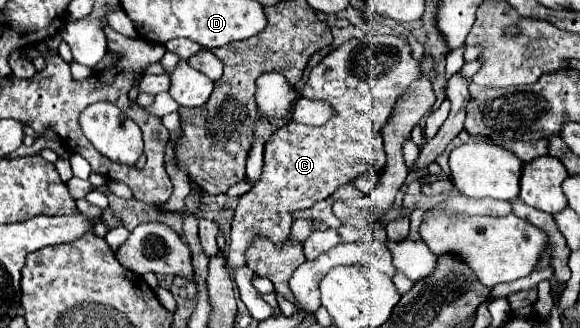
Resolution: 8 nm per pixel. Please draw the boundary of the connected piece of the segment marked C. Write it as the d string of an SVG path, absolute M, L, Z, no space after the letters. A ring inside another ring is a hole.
M396 35L350 39L310 71L302 95L326 101L334 109L334 115L322 127L291 121L270 137L264 149L264 173L260 181L240 197L234 213L226 259L230 271L248 265L246 251L256 237L266 237L282 247L290 237L292 211L308 209L316 201L328 199L340 185L354 181L358 175L382 173L386 165L382 127L392 117L396 101L418 77L420 63L412 57L408 41Z

